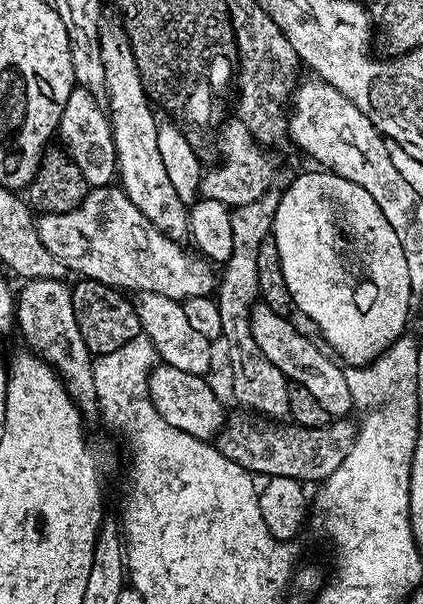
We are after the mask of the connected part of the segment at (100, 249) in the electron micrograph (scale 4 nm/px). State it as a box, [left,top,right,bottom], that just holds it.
[35,186,219,301]

